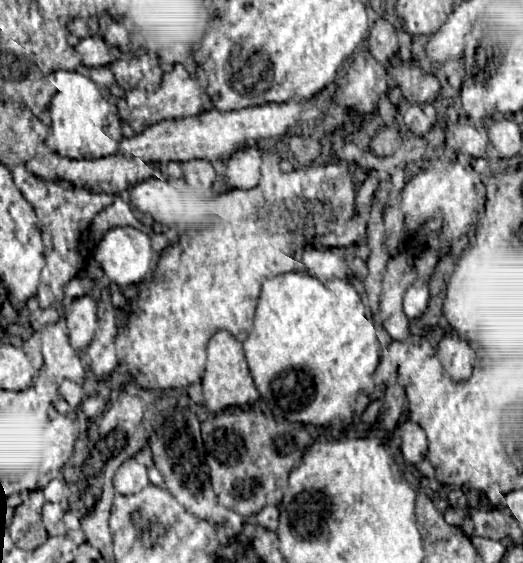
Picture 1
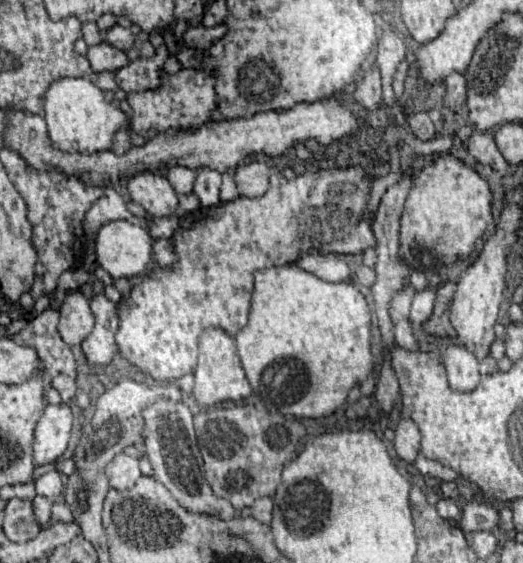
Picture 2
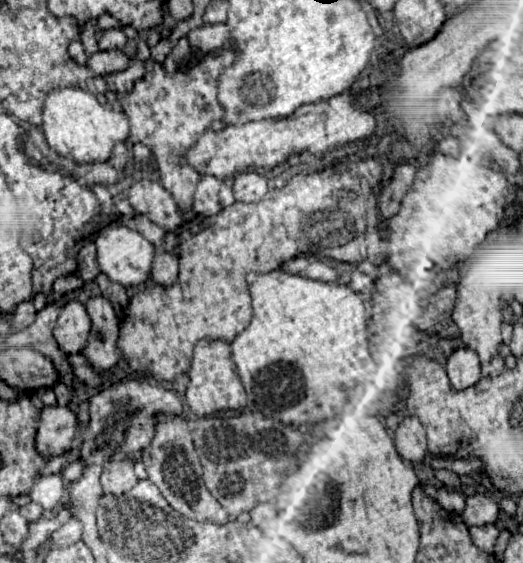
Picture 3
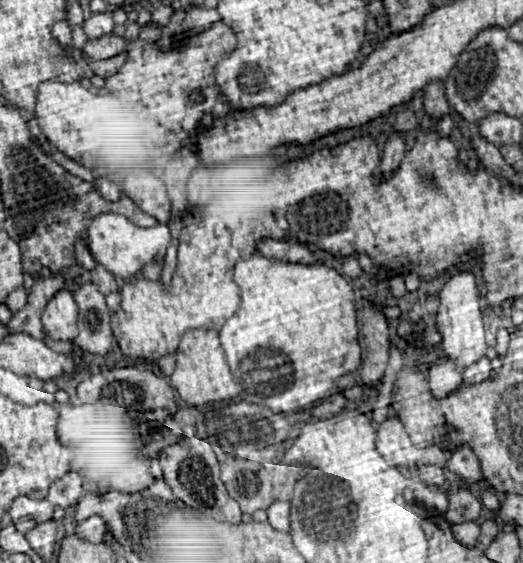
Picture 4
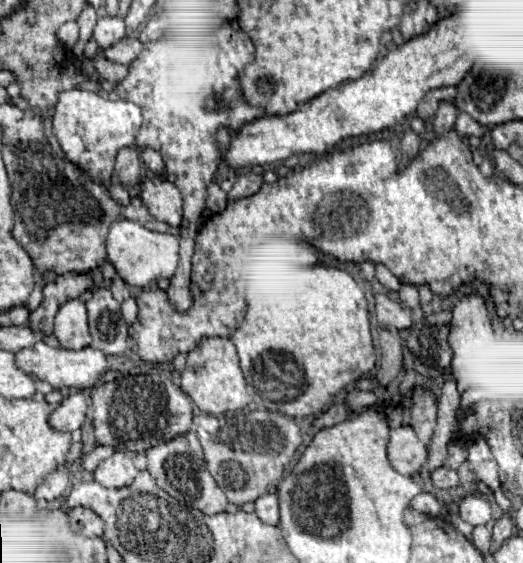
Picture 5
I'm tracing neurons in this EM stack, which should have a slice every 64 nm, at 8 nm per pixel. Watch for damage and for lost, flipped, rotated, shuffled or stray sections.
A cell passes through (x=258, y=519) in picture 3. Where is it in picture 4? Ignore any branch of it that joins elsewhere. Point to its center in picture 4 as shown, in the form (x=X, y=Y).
(x=278, y=512)

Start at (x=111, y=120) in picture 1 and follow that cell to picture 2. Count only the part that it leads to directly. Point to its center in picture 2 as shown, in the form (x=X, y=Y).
(x=122, y=142)

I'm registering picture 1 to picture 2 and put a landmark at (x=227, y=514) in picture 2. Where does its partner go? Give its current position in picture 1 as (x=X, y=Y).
(x=234, y=521)

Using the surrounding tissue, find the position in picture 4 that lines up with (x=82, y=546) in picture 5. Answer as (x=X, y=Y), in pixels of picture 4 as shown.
(x=95, y=552)

